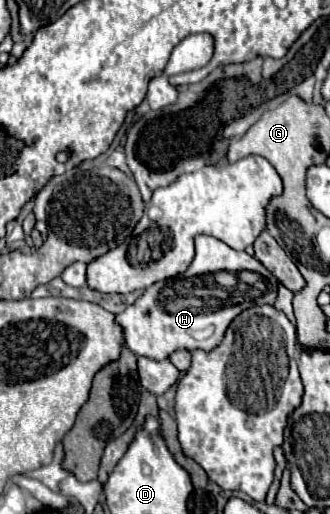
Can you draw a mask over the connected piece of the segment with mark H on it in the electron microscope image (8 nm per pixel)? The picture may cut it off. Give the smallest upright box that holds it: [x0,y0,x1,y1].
[116,235,278,361]

